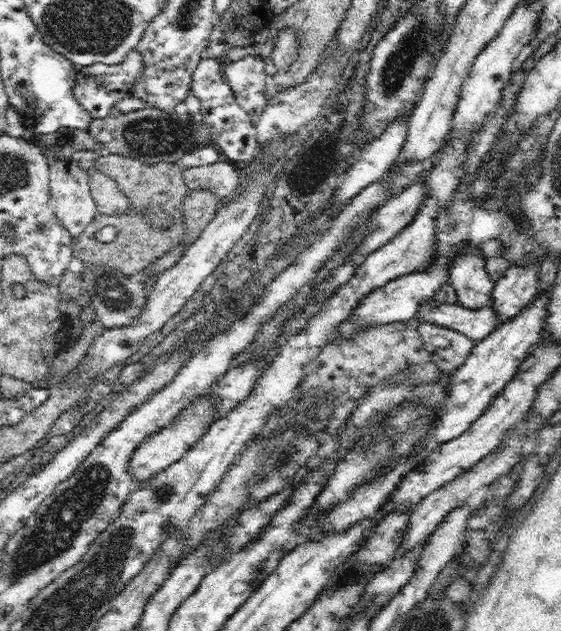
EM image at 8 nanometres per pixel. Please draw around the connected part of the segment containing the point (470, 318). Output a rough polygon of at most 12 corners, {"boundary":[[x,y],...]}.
{"boundary":[[432,298],[420,322],[448,327],[476,342],[500,325],[490,304],[473,310]]}

